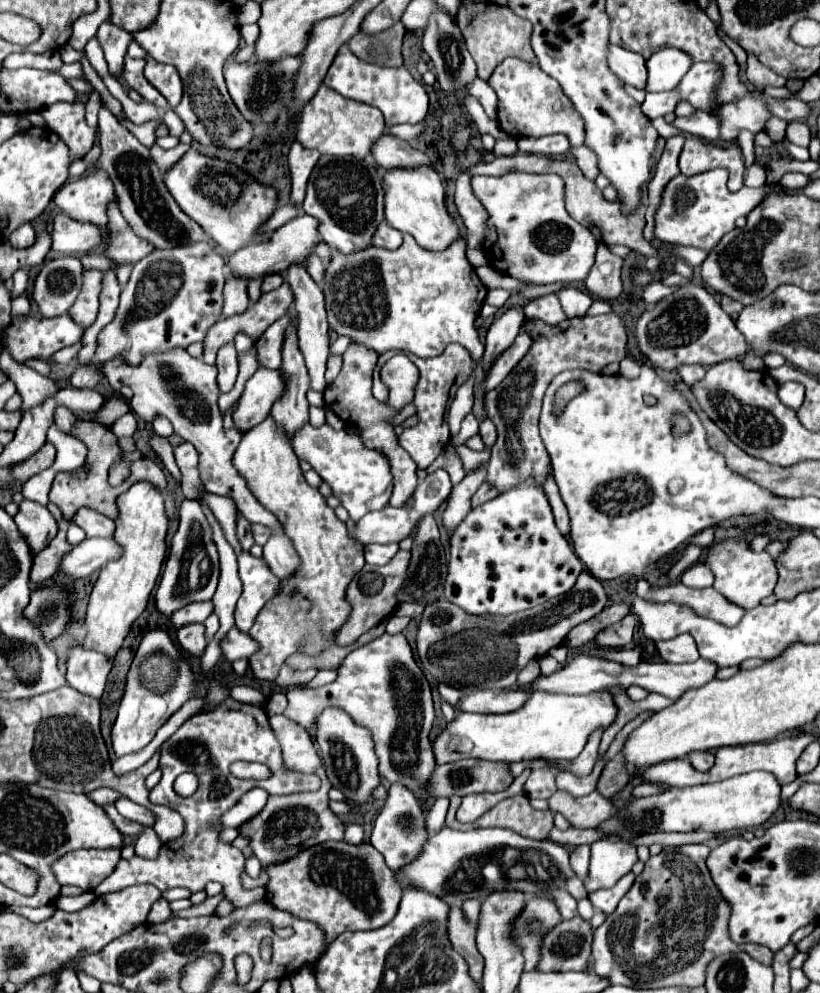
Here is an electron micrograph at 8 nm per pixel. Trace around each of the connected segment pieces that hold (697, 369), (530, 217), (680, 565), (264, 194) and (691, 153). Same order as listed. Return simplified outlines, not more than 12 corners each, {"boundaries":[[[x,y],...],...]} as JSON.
{"boundaries":[[[702,365],[680,367],[684,383],[696,383],[704,377]],[[558,175],[472,177],[482,247],[528,285],[586,279],[598,243]],[[700,547],[686,549],[684,557],[670,571],[668,579],[674,581],[702,555]],[[190,149],[164,181],[228,253],[258,237],[276,189]],[[694,135],[680,153],[682,175],[716,167],[730,173],[728,189],[744,185],[746,165],[738,141],[730,147]]]}

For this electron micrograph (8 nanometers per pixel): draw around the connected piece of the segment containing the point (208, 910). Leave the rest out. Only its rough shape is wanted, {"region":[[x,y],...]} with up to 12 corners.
{"region":[[223,892],[199,905],[172,913],[171,918],[192,918],[212,915]]}

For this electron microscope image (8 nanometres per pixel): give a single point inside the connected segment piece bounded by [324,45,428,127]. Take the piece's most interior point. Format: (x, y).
(401, 99)

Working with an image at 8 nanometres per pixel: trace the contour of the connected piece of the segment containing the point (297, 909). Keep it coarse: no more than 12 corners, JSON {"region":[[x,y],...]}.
{"region":[[370,843],[266,867],[266,901],[324,929],[390,923],[402,887]]}

